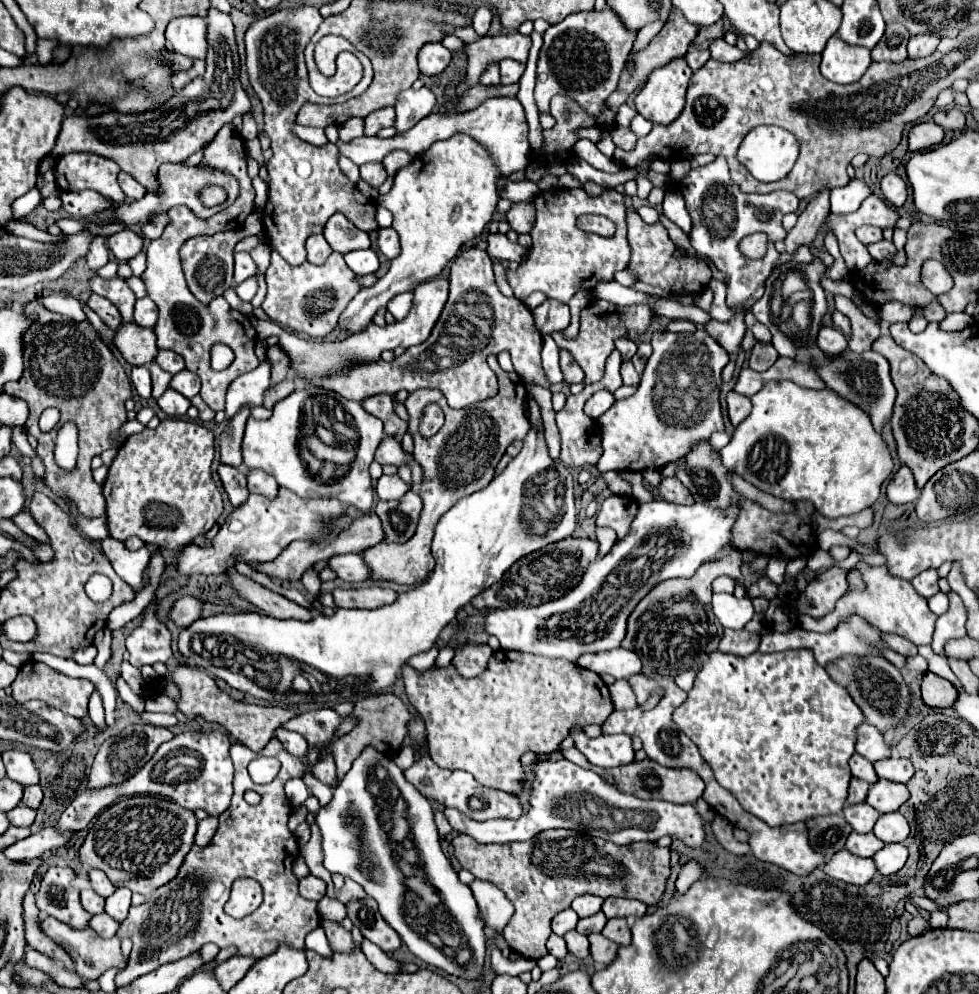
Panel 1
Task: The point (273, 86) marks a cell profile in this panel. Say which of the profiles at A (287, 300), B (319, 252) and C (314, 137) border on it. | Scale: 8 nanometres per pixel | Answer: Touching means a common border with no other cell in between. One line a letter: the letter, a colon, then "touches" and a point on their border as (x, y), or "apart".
A: touches (285, 259)
B: touches (305, 243)
C: touches (305, 141)

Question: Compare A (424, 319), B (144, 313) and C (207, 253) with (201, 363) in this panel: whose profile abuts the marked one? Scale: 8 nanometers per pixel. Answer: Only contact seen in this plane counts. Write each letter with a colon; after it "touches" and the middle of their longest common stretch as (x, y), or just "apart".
A: touches (254, 327)
B: touches (157, 309)
C: touches (181, 263)

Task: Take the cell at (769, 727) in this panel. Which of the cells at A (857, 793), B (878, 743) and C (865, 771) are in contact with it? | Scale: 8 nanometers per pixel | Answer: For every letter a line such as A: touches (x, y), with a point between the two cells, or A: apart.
A: touches (847, 791)
B: touches (857, 736)
C: touches (849, 765)

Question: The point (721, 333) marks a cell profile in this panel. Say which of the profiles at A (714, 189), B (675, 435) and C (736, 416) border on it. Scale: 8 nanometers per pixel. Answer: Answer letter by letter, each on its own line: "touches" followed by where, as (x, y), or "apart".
A: touches (749, 297)
B: touches (717, 341)
C: apart

